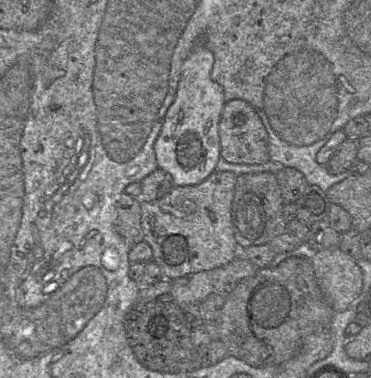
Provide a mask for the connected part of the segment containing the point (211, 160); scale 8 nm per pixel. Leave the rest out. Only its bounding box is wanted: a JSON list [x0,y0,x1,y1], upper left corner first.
[154,45,226,186]

